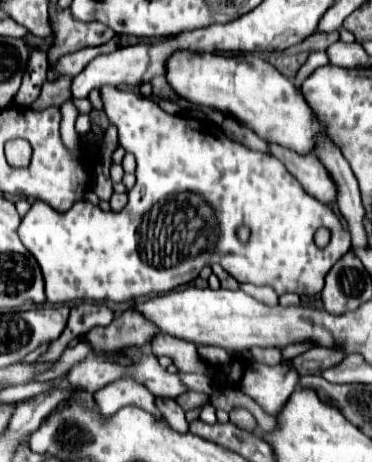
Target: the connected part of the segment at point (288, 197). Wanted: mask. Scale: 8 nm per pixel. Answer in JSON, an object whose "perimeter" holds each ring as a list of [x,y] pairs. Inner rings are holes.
{"perimeter":[[[100,87],[100,95],[104,113],[118,129],[120,145],[136,157],[136,185],[130,189],[130,201],[122,211],[106,213],[98,205],[78,201],[66,213],[58,213],[44,201],[32,203],[30,211],[22,217],[18,235],[42,269],[48,303],[58,305],[82,299],[128,303],[136,297],[168,293],[198,277],[204,265],[214,263],[216,253],[218,263],[228,257],[228,271],[234,271],[238,283],[248,281],[256,285],[272,285],[278,295],[316,295],[322,291],[324,277],[332,265],[350,251],[350,233],[342,229],[338,217],[328,205],[322,205],[300,187],[298,179],[288,173],[280,159],[252,151],[242,143],[228,139],[224,131],[208,119],[198,121],[192,117],[170,115],[138,91]],[[174,193],[176,205],[172,201]],[[160,203],[164,203],[164,209],[154,209]],[[162,225],[164,239],[156,233],[156,229],[162,231]],[[240,225],[250,227],[250,241],[246,245],[238,243],[236,237]],[[318,227],[328,227],[332,231],[326,249],[314,245],[314,231]]]}

